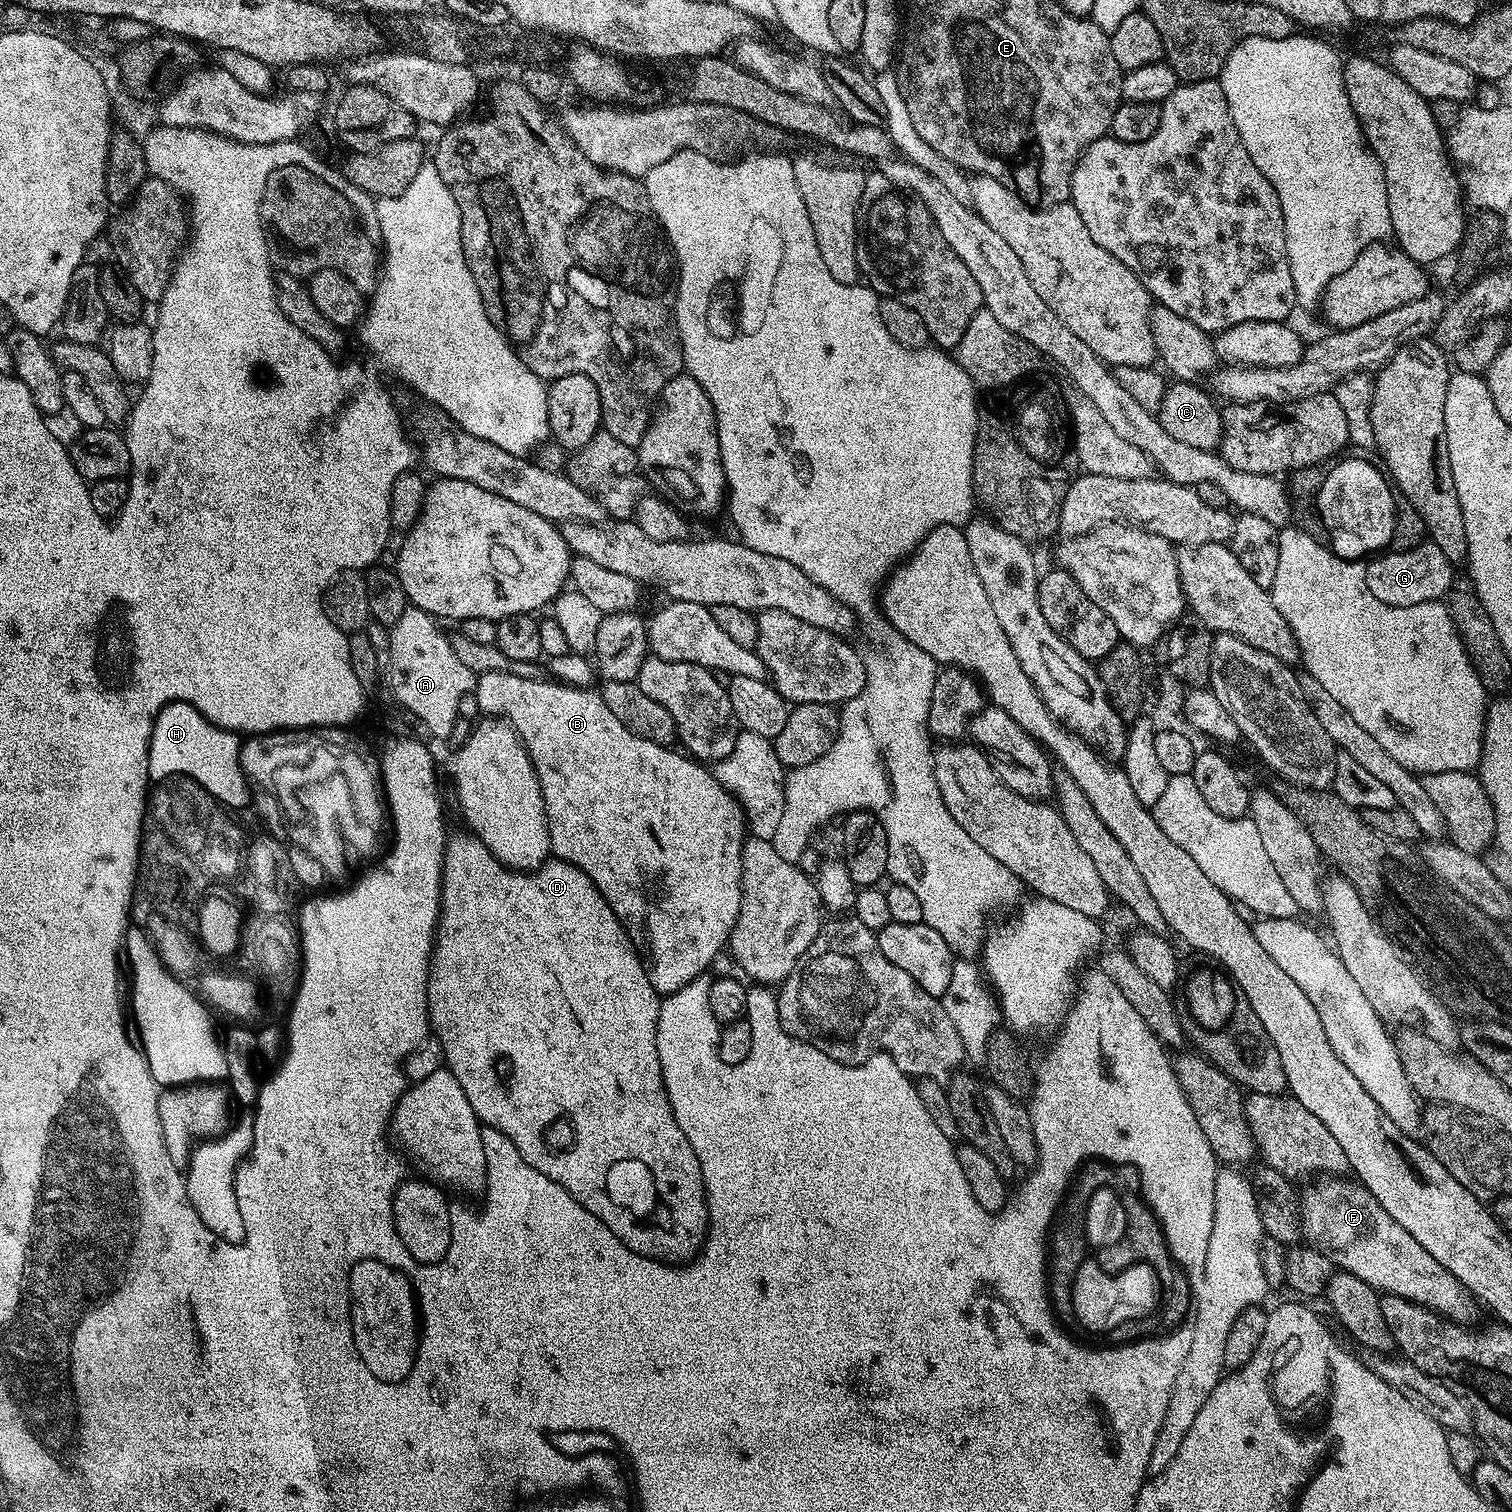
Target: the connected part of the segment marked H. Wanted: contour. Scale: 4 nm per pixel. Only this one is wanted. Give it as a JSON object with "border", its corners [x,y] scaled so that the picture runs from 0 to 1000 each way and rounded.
{"border":[[[113,463],[102,472],[98,494],[98,515],[120,512],[132,519],[138,516],[138,476],[126,464]]]}

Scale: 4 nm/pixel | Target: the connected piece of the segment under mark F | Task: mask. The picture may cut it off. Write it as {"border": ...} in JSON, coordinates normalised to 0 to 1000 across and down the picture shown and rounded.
{"border":[[[873,779],[868,782],[870,782],[859,789],[861,817],[867,825],[880,832],[886,841],[896,843],[913,856],[930,858],[963,876],[974,875],[980,865],[972,853],[939,823],[933,813],[925,811],[906,787],[894,779]]]}

